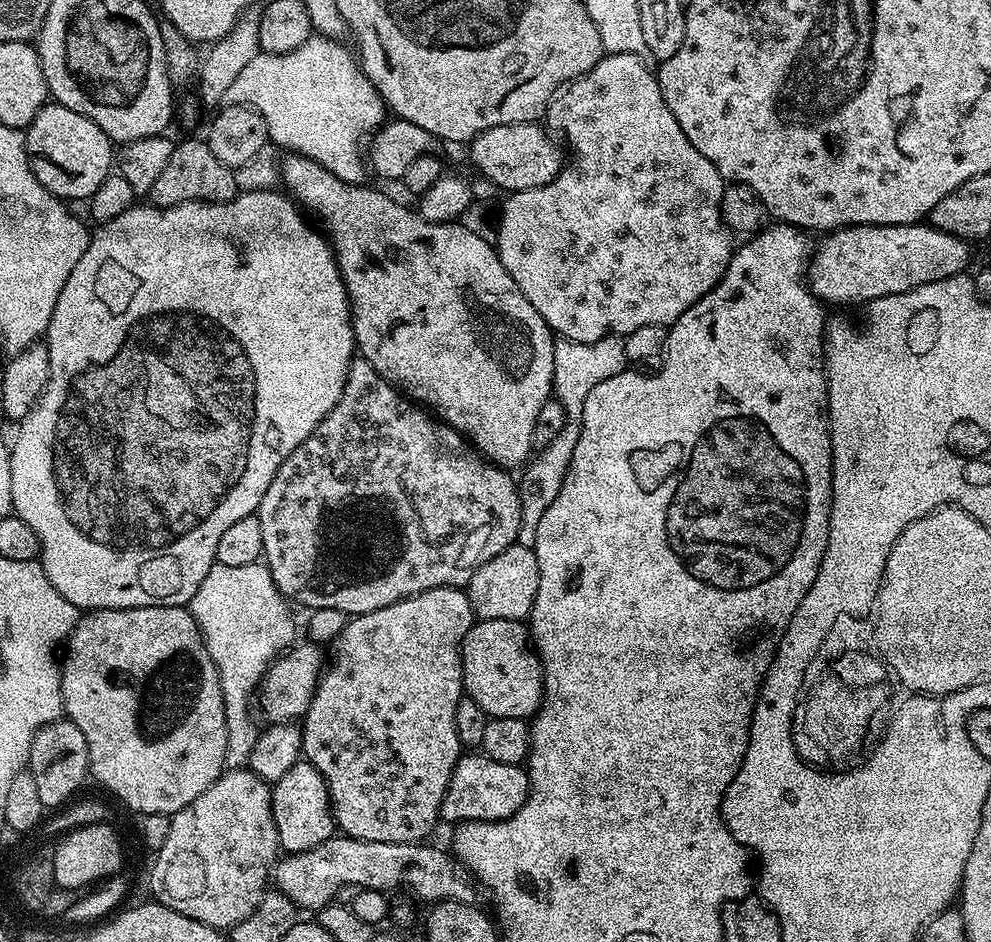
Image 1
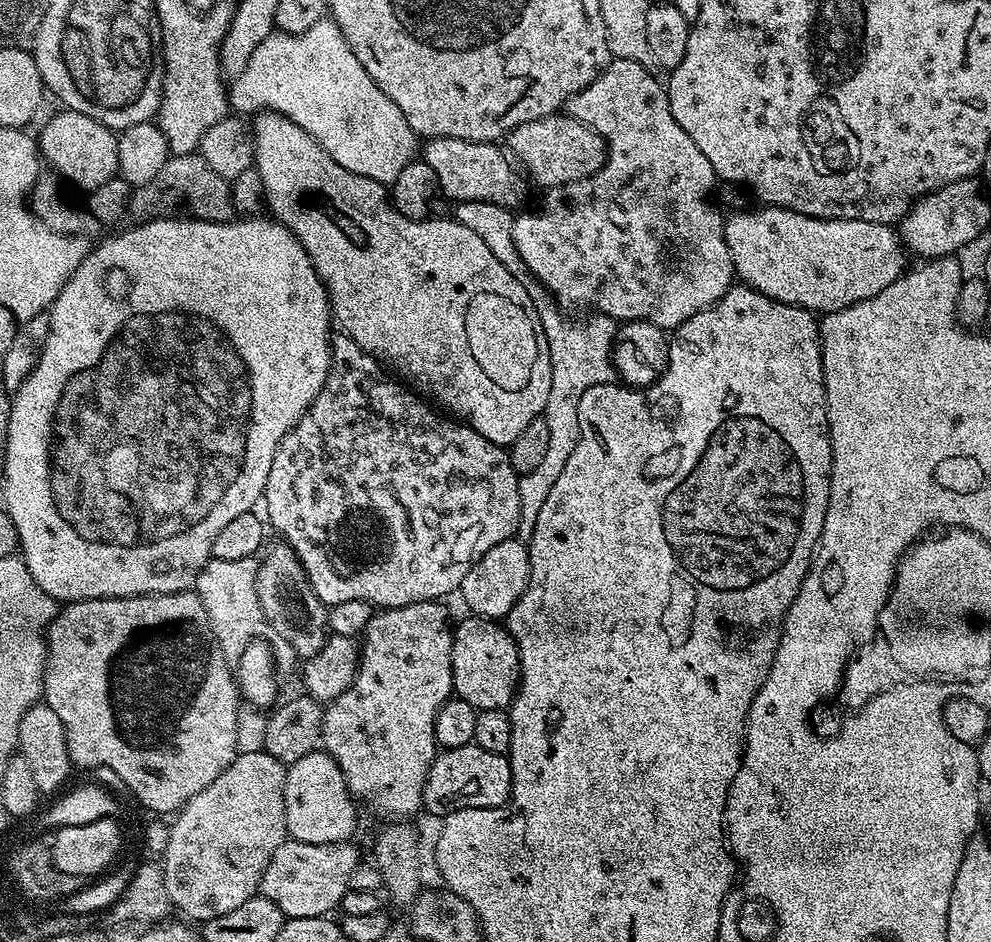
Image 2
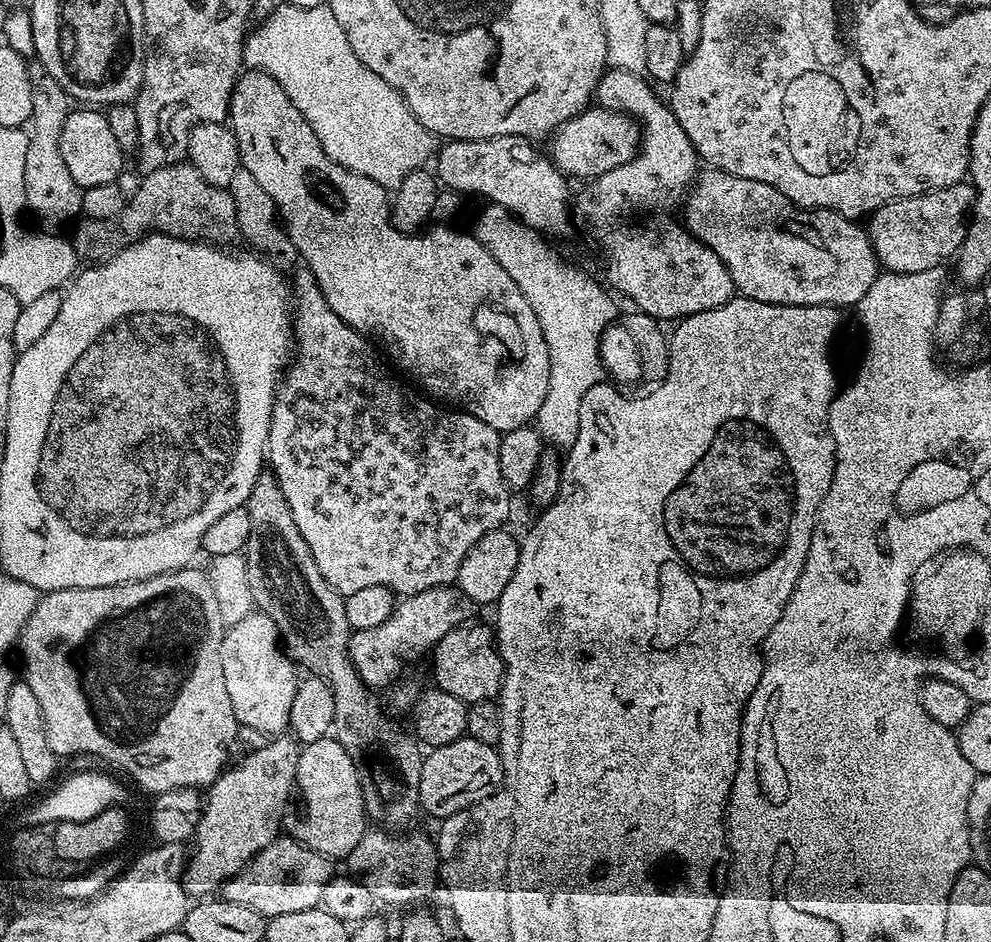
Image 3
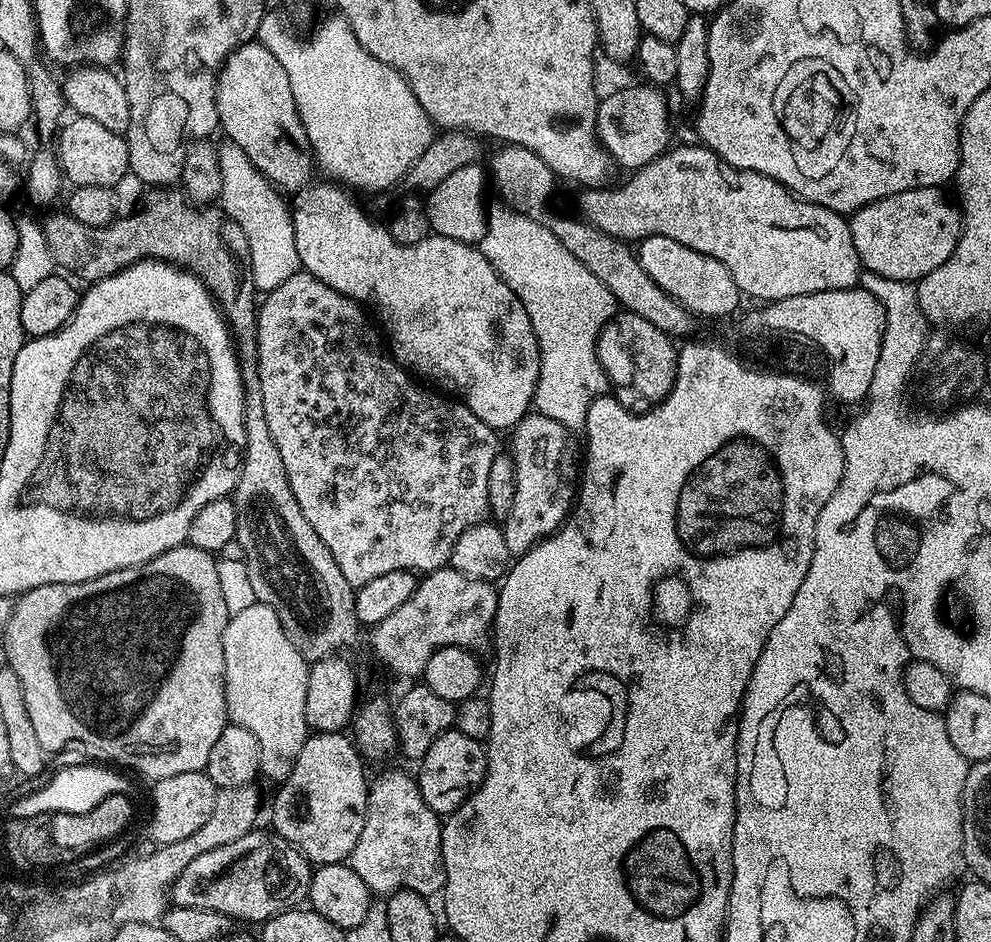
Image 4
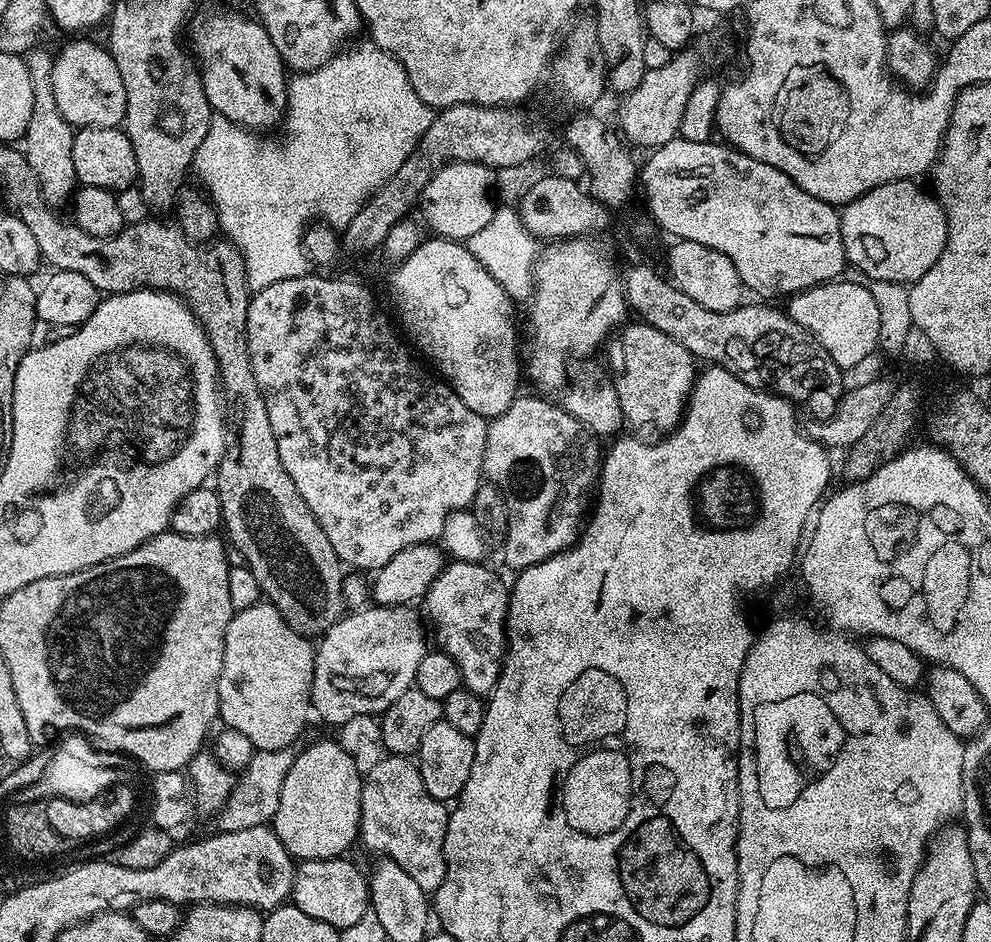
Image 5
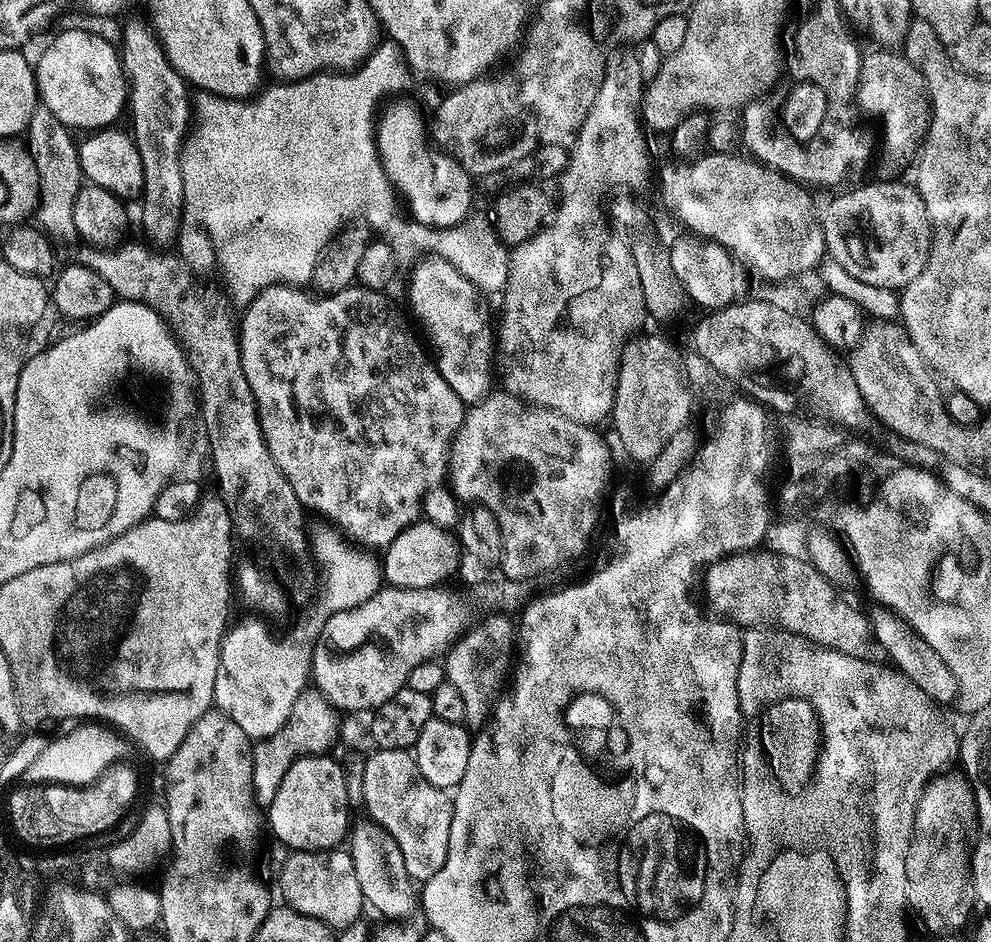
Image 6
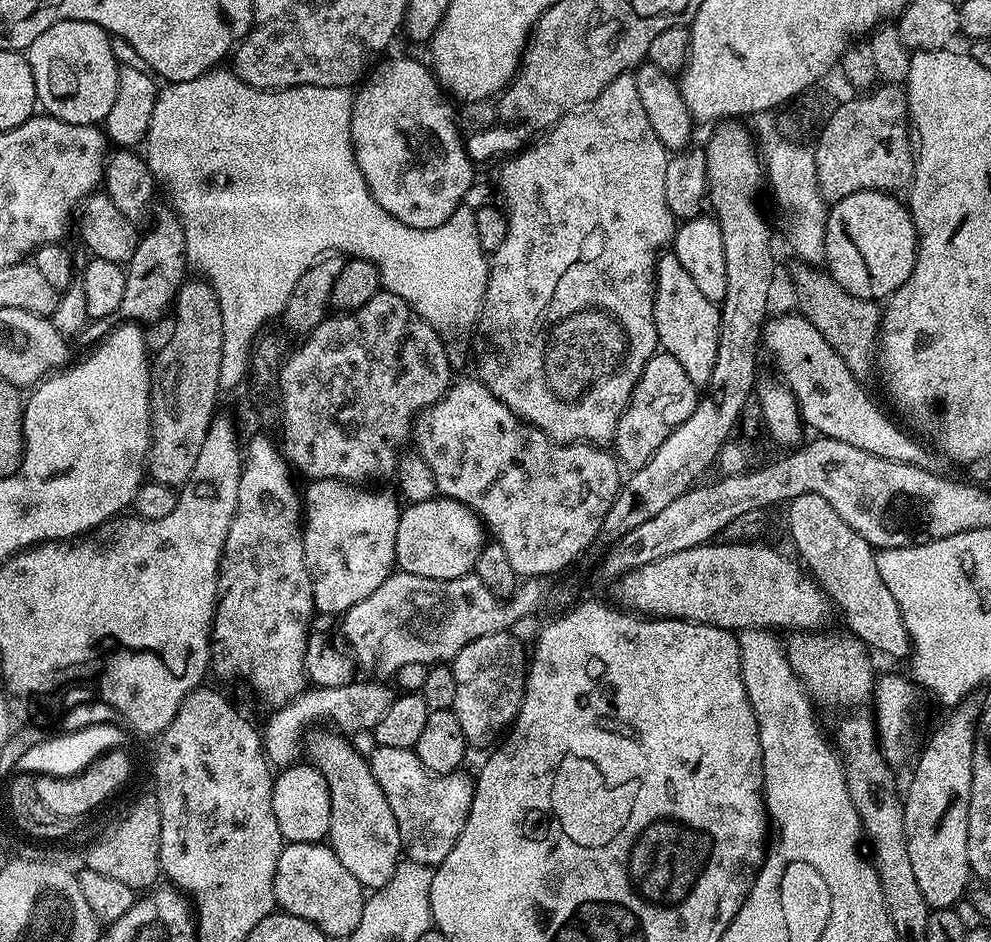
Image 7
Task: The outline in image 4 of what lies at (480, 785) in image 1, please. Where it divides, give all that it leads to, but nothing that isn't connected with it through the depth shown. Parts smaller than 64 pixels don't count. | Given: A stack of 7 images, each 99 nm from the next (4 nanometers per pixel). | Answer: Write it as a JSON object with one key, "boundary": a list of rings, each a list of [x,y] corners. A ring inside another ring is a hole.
{"boundary":[[[449,730],[436,739],[430,750],[426,750],[418,768],[420,768],[420,776],[418,775],[420,793],[426,806],[430,806],[430,810],[438,814],[447,814],[458,810],[479,790],[488,769],[488,753],[481,741],[466,738],[466,734]]]}

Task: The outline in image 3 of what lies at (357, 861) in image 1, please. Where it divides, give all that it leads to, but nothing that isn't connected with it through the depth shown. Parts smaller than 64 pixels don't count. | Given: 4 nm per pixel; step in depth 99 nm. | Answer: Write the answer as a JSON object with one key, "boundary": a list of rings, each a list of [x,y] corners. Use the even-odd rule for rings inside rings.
{"boundary":[[[277,838],[249,860],[246,868],[227,881],[226,898],[230,902],[250,906],[250,910],[258,910],[258,914],[266,918],[298,914],[298,910],[310,910],[320,904],[322,890],[326,890],[334,875],[334,869],[328,864],[331,864],[329,857],[310,850],[299,840]]]}

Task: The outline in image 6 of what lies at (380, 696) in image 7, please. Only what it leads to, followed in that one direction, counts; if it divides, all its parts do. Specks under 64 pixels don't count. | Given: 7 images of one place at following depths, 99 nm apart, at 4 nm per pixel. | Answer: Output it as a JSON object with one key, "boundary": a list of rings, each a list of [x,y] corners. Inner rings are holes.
{"boundary":[[[310,686],[301,691],[283,726],[264,740],[255,741],[252,750],[254,766],[252,785],[256,790],[257,803],[267,806],[274,802],[278,786],[281,785],[287,770],[290,770],[290,766],[298,758],[327,753],[330,750],[328,748],[339,739],[341,721],[339,709],[335,708],[318,688]]]}

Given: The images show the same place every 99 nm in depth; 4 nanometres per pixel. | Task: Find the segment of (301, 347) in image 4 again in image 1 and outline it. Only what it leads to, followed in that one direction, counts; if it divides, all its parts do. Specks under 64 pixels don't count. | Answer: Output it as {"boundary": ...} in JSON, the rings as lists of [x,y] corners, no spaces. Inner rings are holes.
{"boundary":[[[363,358],[353,359],[352,365],[348,368],[348,377],[344,383],[342,394],[338,398],[338,402],[334,406],[334,410],[330,410],[330,414],[326,414],[326,418],[322,418],[322,422],[318,422],[318,426],[311,432],[308,437],[293,450],[292,453],[285,458],[282,466],[274,474],[274,478],[270,482],[270,486],[266,490],[266,494],[262,494],[262,502],[258,509],[260,517],[260,525],[262,526],[262,546],[264,547],[263,563],[269,568],[276,588],[281,595],[289,601],[297,600],[300,604],[305,604],[305,609],[313,608],[333,608],[334,610],[342,610],[349,617],[361,616],[367,612],[374,610],[382,610],[382,606],[390,606],[399,600],[405,600],[407,596],[417,596],[426,590],[434,590],[435,588],[464,588],[470,582],[470,578],[474,578],[474,570],[478,570],[478,566],[482,566],[486,562],[490,562],[490,558],[494,558],[498,554],[502,554],[502,550],[506,550],[509,546],[516,543],[516,535],[520,529],[520,519],[522,518],[522,506],[520,505],[520,493],[518,484],[515,479],[512,480],[507,471],[503,468],[497,468],[491,460],[485,460],[460,433],[455,432],[451,426],[445,424],[443,420],[435,415],[429,414],[421,405],[411,401],[407,396],[403,395],[401,389],[395,384],[390,384],[383,380],[378,374],[378,370],[374,370],[374,366],[370,366],[370,362]]]}

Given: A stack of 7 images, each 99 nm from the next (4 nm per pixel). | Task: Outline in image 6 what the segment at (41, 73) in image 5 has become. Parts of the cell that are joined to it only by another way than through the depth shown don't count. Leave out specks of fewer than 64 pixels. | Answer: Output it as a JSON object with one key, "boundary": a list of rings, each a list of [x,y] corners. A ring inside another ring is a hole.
{"boundary":[[[43,106],[36,108],[31,116],[31,122],[28,123],[26,133],[30,154],[37,172],[35,172],[35,175],[38,189],[38,205],[34,216],[35,219],[38,218],[39,220],[37,223],[40,225],[41,231],[51,241],[53,247],[58,250],[60,250],[60,247],[68,245],[72,240],[77,241],[79,239],[77,226],[74,225],[74,201],[83,188],[84,179],[80,164],[79,147],[71,136],[73,136],[71,131],[64,124],[58,122],[50,113],[50,110]]]}

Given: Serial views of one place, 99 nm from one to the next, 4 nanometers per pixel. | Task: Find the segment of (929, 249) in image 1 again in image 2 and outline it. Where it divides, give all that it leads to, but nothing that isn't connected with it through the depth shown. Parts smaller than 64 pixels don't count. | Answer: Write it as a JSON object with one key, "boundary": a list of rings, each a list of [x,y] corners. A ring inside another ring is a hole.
{"boundary":[[[756,206],[753,212],[736,212],[732,217],[723,221],[724,237],[726,238],[726,246],[730,250],[730,258],[732,259],[732,271],[737,277],[740,276],[747,287],[752,288],[755,292],[760,292],[763,296],[769,296],[771,300],[777,300],[783,304],[793,304],[796,308],[806,308],[813,314],[827,314],[837,312],[838,310],[846,310],[846,306],[854,306],[858,302],[866,302],[866,298],[874,298],[874,294],[882,294],[882,290],[886,290],[886,286],[890,286],[890,282],[894,282],[906,271],[906,263],[904,264],[904,256],[906,257],[906,249],[900,243],[900,237],[895,227],[887,224],[875,224],[874,222],[862,222],[861,220],[823,220],[817,216],[807,216],[806,214],[798,214],[789,208],[773,208],[771,206]]]}

